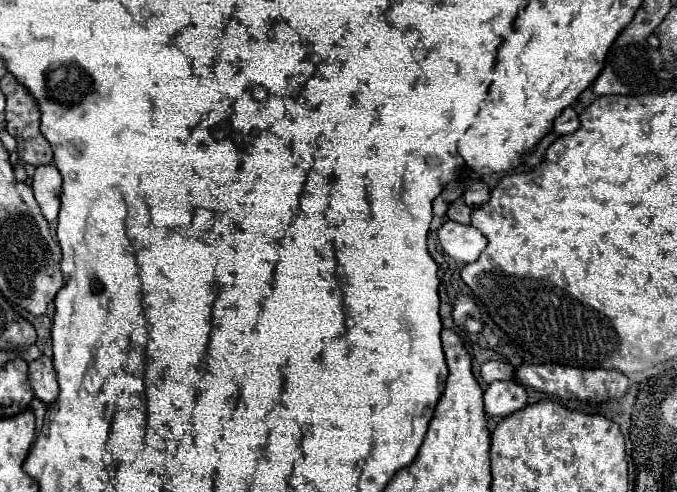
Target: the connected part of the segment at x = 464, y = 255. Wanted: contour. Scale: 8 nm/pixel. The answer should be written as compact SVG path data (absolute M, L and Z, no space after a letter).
M446 220L438 230L442 248L458 262L474 262L486 248L486 238L474 226L466 226L454 220Z

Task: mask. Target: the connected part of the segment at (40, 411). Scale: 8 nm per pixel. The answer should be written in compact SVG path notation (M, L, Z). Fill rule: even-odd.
M34 398L30 403L30 409L33 411L36 421L35 421L35 428L36 431L40 431L43 426L44 416L47 411L47 406L42 401Z

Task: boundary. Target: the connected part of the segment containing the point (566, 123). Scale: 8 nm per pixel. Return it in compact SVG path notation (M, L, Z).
M568 106L556 120L554 120L554 132L558 136L564 136L564 134L572 134L580 128L580 120L578 120L578 114L572 106Z

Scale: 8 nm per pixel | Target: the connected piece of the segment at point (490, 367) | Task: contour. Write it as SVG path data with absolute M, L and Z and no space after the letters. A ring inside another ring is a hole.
M484 362L482 364L482 380L486 384L494 380L512 380L514 378L514 368L508 362Z

